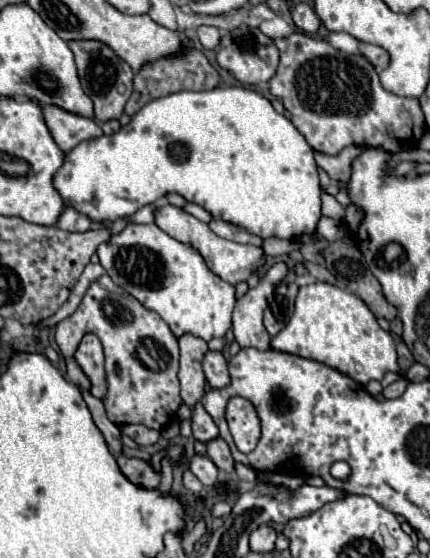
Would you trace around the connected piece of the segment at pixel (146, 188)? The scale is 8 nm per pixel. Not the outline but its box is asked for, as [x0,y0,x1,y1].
[54,87,322,239]

